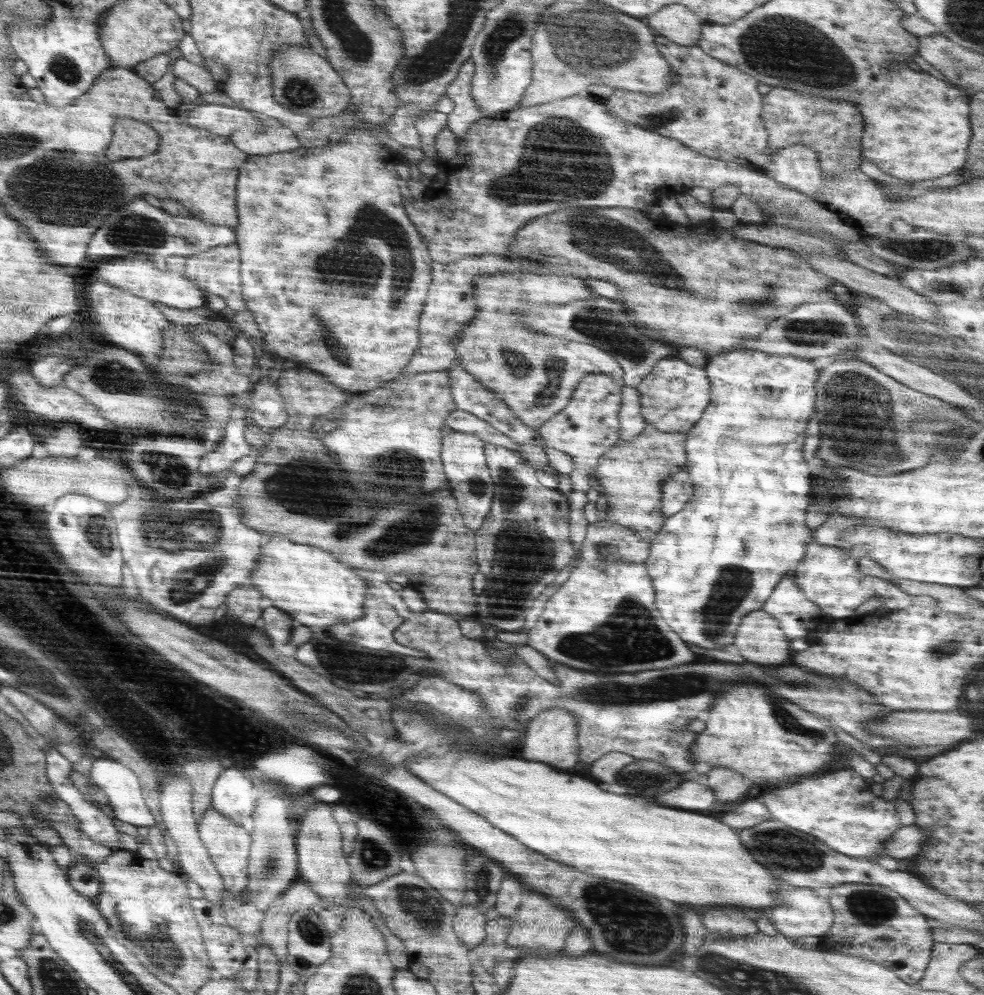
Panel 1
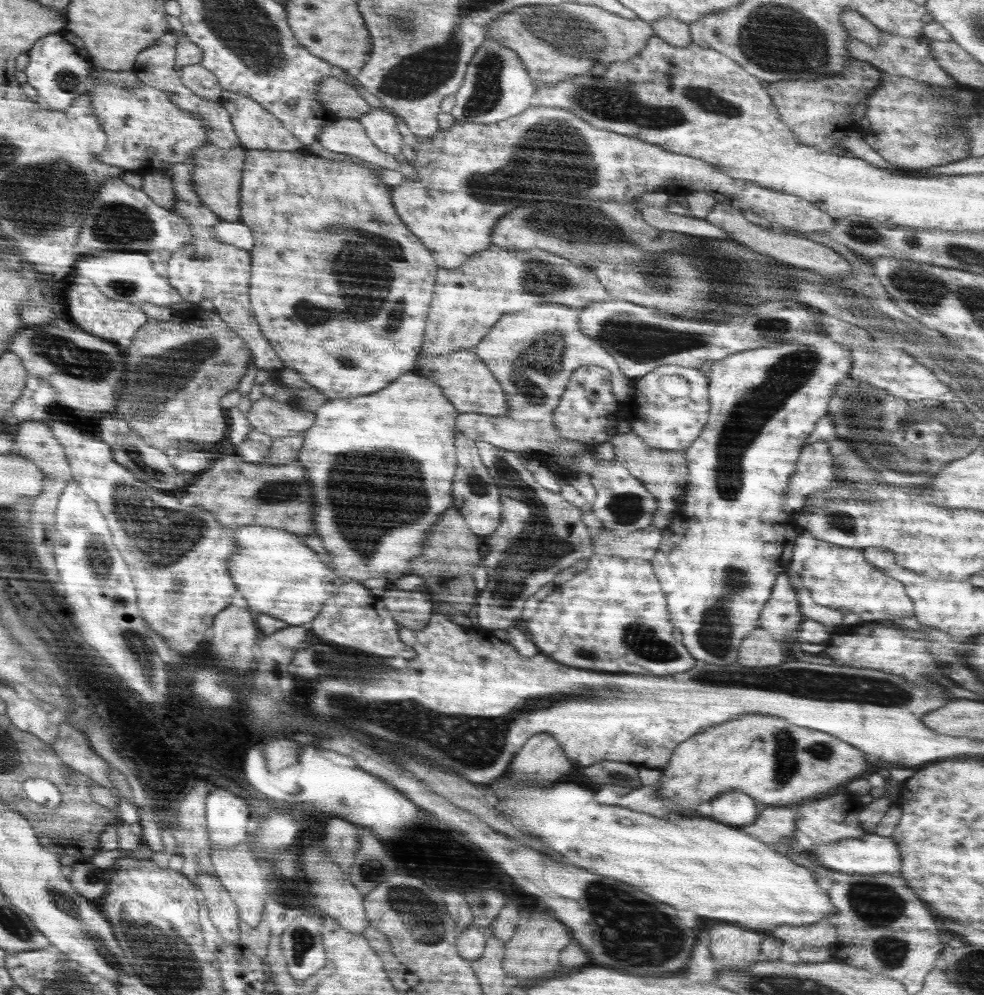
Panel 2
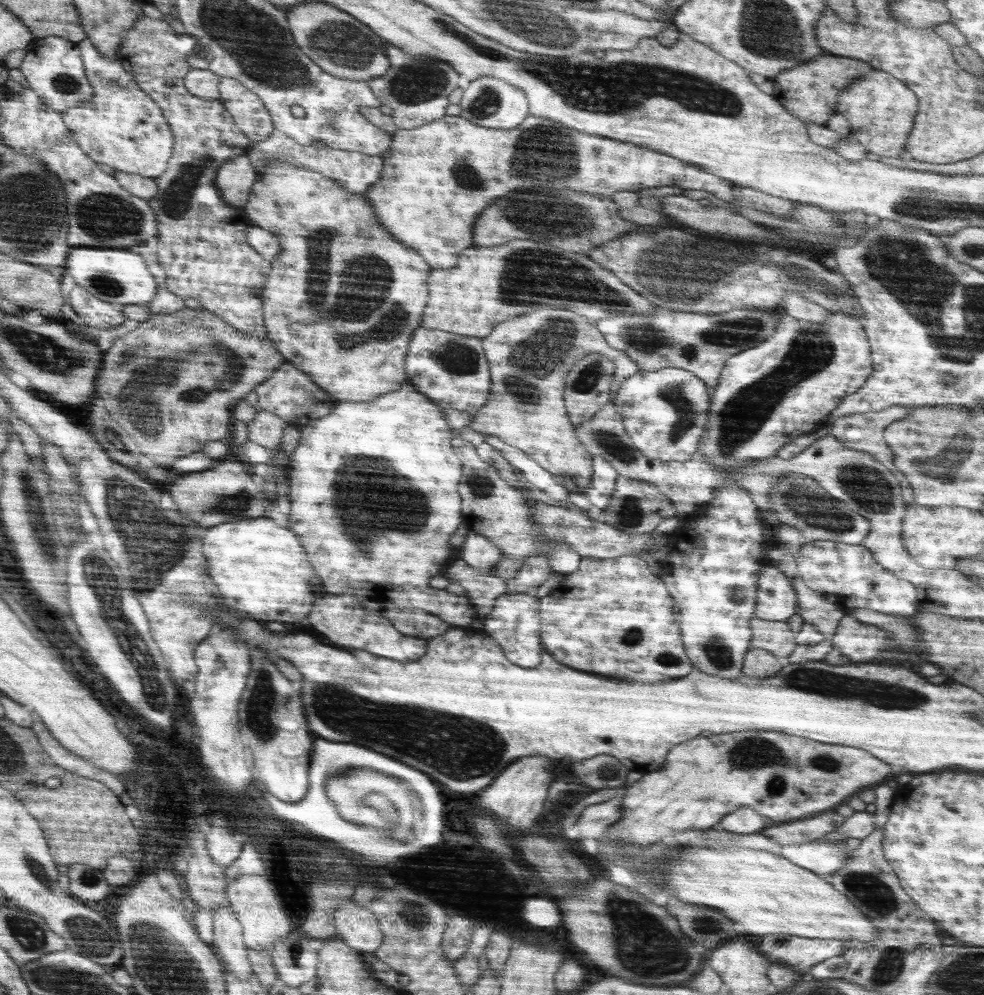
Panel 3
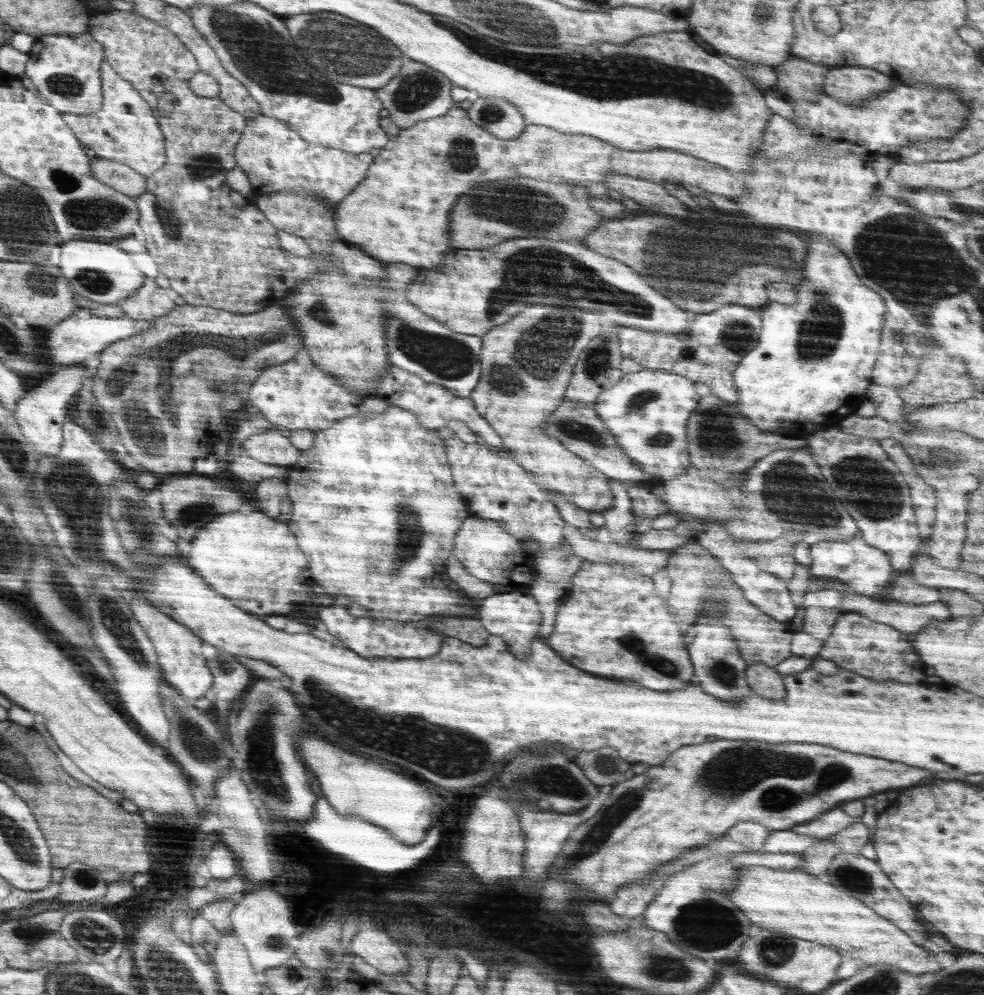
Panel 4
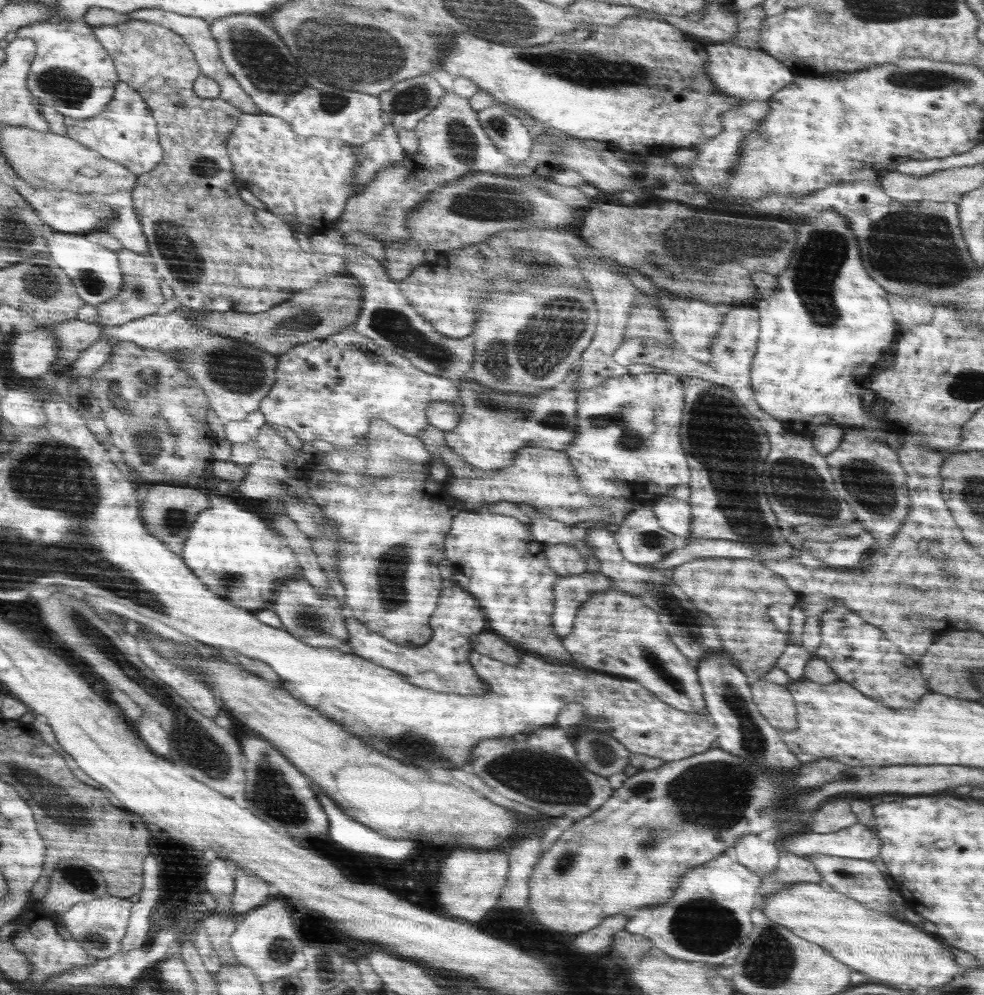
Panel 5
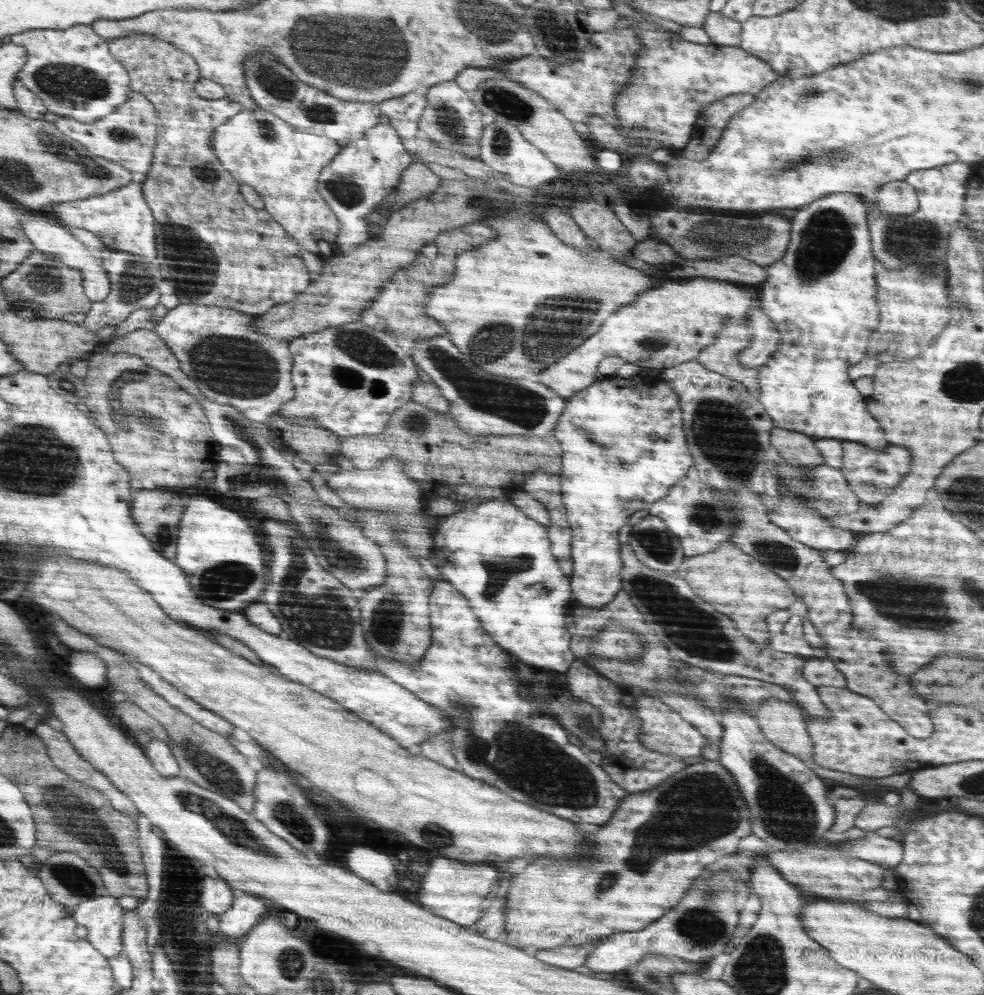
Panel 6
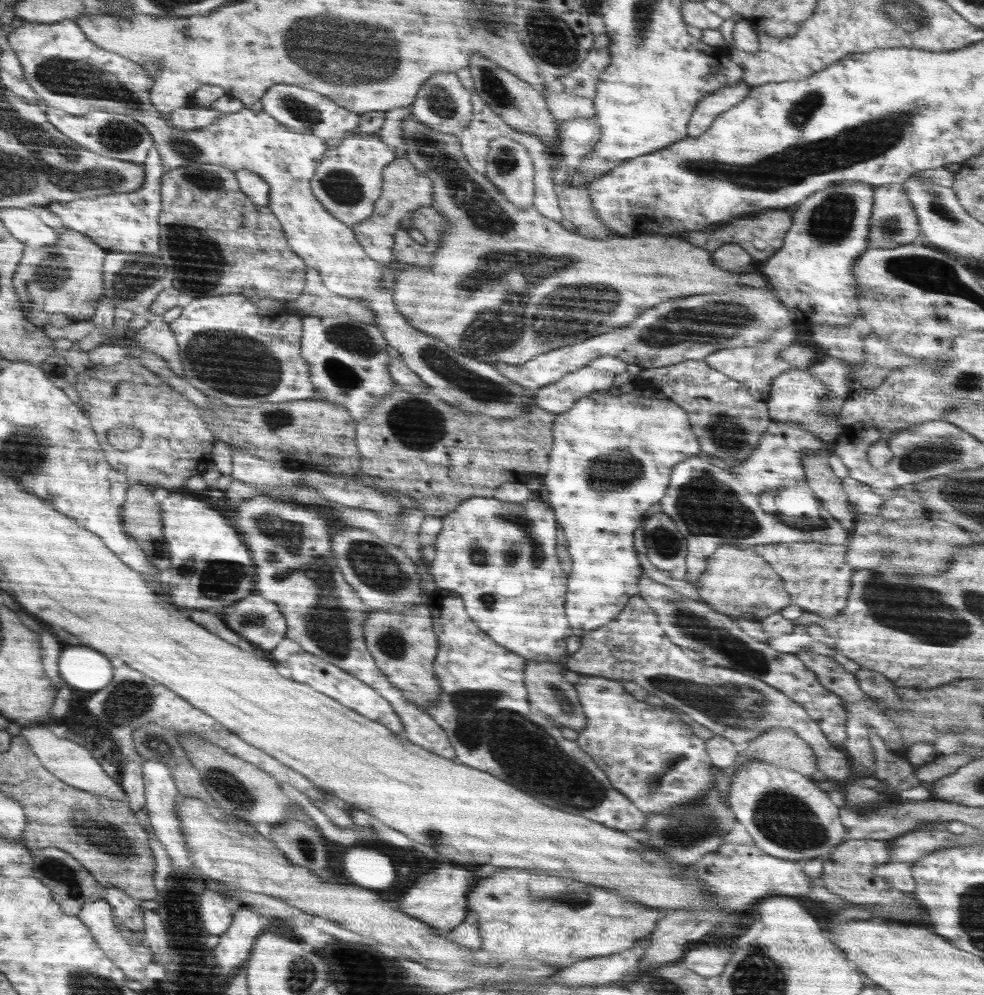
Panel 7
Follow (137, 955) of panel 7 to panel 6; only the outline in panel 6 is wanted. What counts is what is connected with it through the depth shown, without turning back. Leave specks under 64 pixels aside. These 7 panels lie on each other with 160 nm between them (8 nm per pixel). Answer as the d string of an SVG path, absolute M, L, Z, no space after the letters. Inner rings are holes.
M108 894L80 902L72 916L77 925L86 927L85 939L109 958L123 950L125 911L117 898Z

